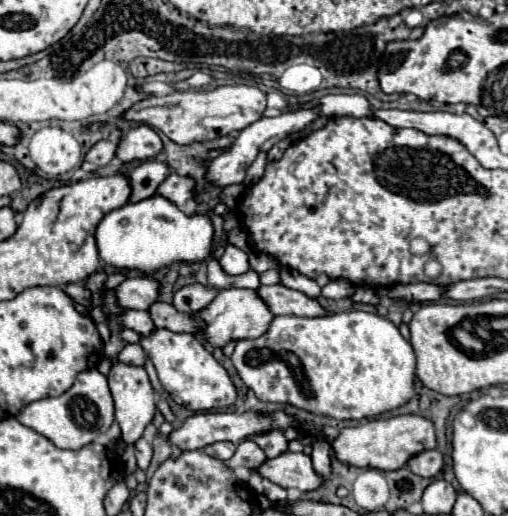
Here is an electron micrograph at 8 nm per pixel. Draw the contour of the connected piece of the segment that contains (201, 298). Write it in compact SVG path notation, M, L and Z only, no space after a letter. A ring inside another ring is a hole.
M194 284L194 286L184 286L174 294L172 304L176 306L178 312L200 312L202 308L206 308L206 304L210 304L210 300L214 300L216 296L216 288L210 286L202 286L202 284Z

